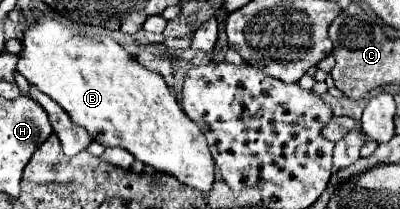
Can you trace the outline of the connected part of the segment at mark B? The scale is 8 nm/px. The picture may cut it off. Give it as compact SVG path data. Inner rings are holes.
M38 16L32 24L26 26L22 50L18 54L16 70L38 90L56 100L72 118L74 124L84 126L88 134L102 146L120 146L126 148L136 160L152 166L158 172L176 176L182 184L192 186L200 192L212 188L214 182L214 160L208 150L204 134L198 126L180 110L174 94L168 90L164 78L158 72L148 70L136 58L132 58L116 40L104 36L100 40L86 38L72 30L70 26L50 18Z

